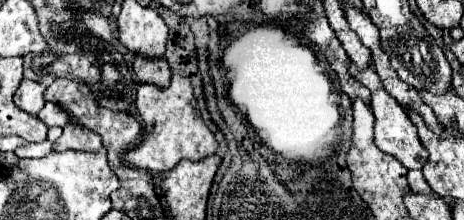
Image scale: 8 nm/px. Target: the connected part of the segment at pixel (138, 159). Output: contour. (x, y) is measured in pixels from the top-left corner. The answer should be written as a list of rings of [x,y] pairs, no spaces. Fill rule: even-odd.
[[[174,74],[168,88],[158,88],[154,84],[140,84],[136,92],[136,108],[144,120],[142,142],[126,154],[126,162],[148,172],[172,170],[182,158],[202,160],[216,152],[218,142],[206,122],[198,116],[196,96],[190,80],[186,76]]]

